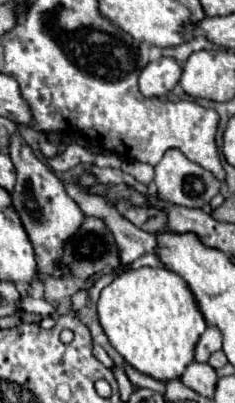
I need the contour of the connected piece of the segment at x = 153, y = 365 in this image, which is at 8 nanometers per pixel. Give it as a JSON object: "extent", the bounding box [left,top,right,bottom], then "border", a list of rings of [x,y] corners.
{"extent":[99,268,207,380],"border":[[[139,268],[117,276],[101,290],[99,322],[111,346],[127,364],[155,380],[175,380],[193,362],[193,352],[207,324],[185,280],[167,268]]]}

